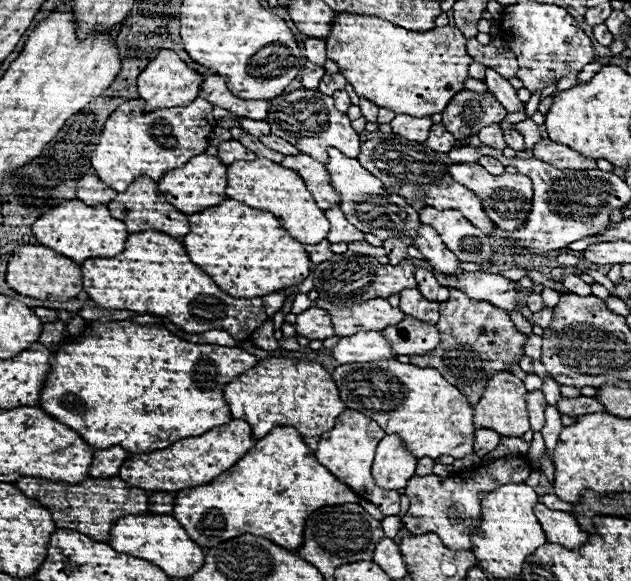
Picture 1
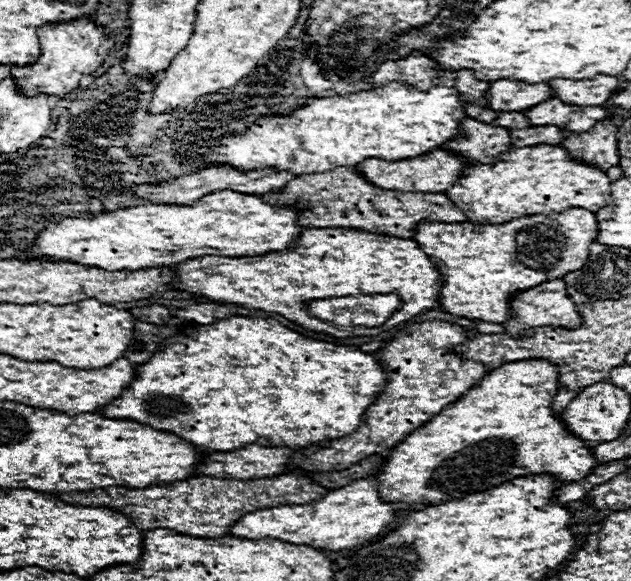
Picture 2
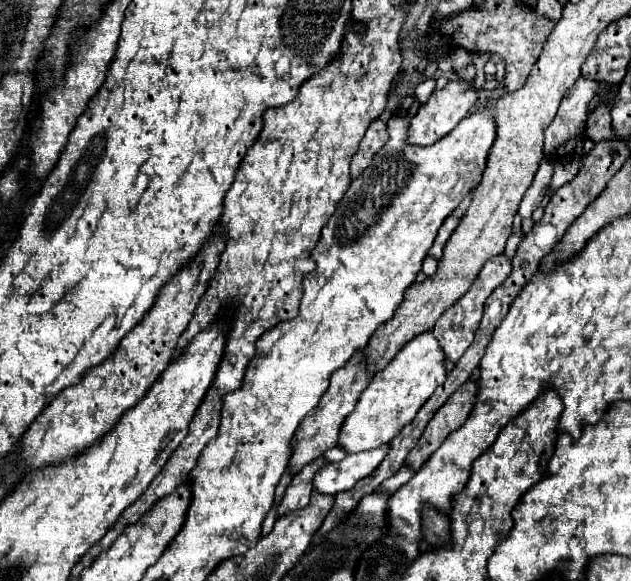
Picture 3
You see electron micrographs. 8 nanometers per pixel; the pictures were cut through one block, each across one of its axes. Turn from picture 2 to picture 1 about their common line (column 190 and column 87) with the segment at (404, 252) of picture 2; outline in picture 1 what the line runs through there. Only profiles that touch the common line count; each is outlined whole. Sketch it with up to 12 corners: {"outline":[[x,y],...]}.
{"outline":[[128,236],[82,264],[100,308],[248,340],[262,298],[232,298],[180,240]]}

